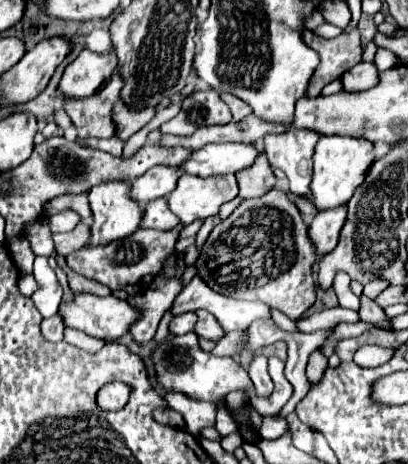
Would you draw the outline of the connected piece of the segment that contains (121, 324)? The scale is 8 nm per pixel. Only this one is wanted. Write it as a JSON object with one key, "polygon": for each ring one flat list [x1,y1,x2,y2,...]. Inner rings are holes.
{"polygon":[[74,292,70,302,60,304,58,314,64,320,64,326,82,330,82,332,86,332,90,336,96,336,96,338,102,338,102,340,116,340,116,338,120,338,122,334,128,332,132,322,138,318,138,310,132,308,126,300,118,300,112,294,102,298,102,296,88,294,88,292]]}

